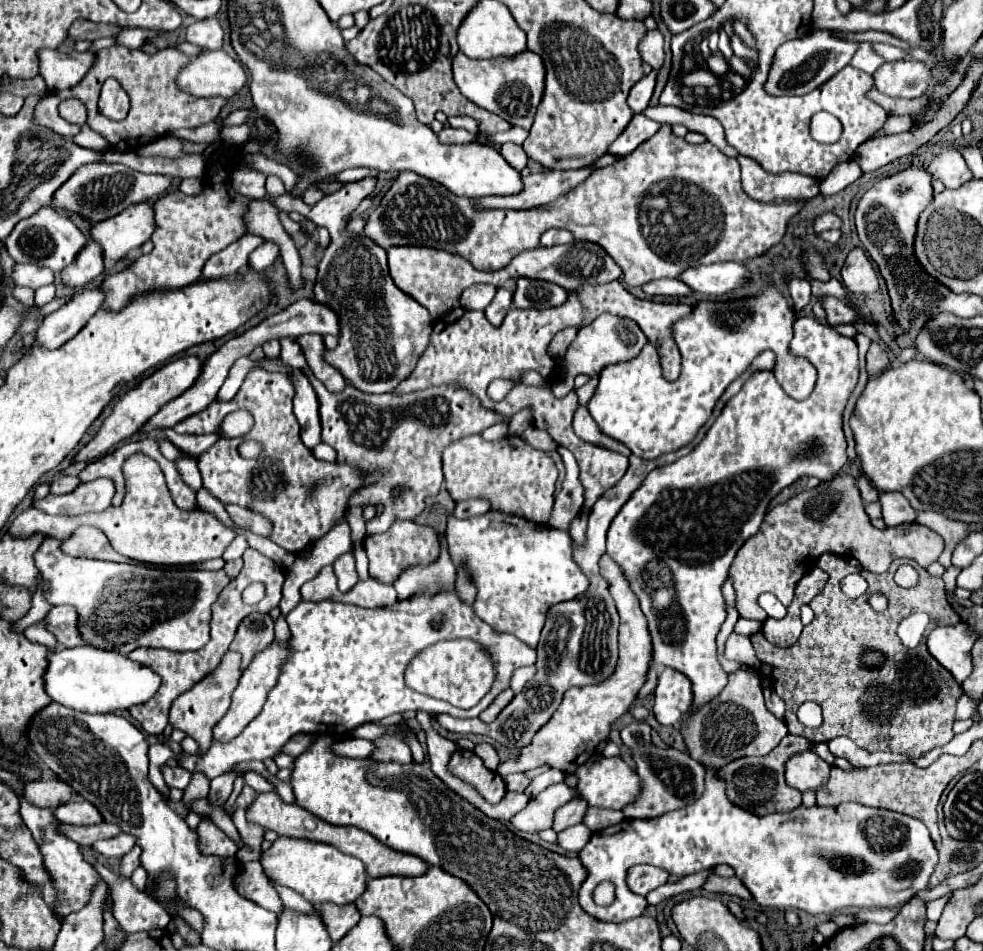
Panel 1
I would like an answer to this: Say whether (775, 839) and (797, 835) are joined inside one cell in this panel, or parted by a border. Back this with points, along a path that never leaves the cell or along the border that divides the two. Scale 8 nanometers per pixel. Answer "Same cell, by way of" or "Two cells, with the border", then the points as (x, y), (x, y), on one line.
Same cell, by way of (786, 836)

